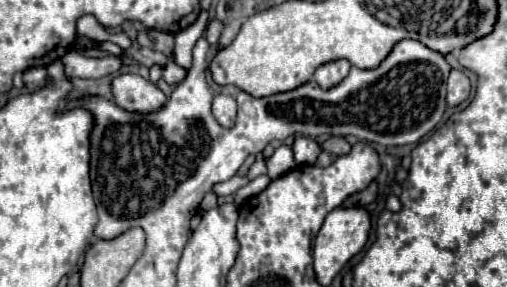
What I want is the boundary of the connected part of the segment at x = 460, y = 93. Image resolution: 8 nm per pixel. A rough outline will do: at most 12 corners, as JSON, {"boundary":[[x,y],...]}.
{"boundary":[[463,71],[447,79],[447,105],[455,107],[471,93]]}

